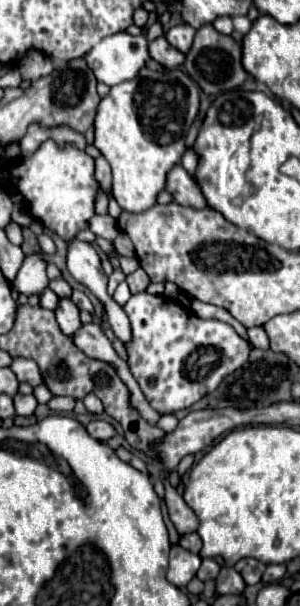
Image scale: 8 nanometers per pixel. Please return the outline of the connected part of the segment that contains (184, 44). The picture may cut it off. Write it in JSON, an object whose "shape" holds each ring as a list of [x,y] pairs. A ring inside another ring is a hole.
{"shape":[[[177,25],[177,27],[171,27],[167,33],[165,33],[165,39],[175,47],[179,49],[181,53],[187,53],[189,47],[193,45],[193,35],[195,35],[195,29],[189,27],[189,25]]]}

